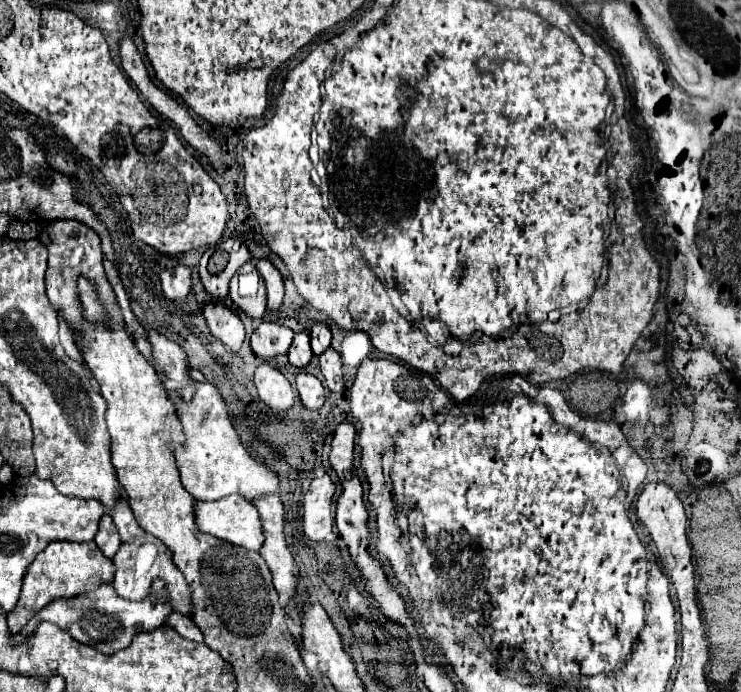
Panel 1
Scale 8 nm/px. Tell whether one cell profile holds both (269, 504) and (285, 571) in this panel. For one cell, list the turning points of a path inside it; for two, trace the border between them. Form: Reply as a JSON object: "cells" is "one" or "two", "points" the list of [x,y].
{"cells":"one","points":[[277,538]]}

